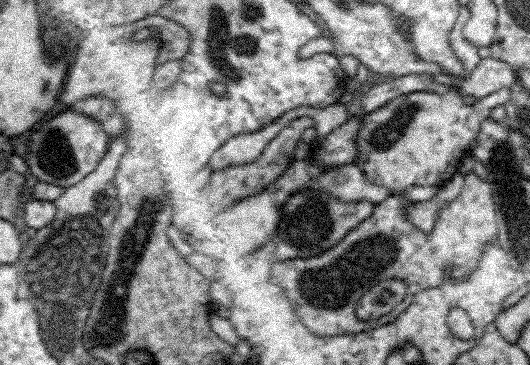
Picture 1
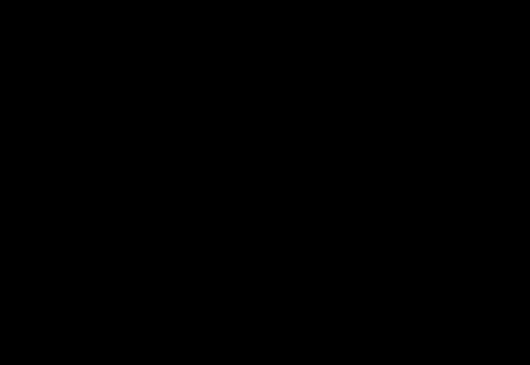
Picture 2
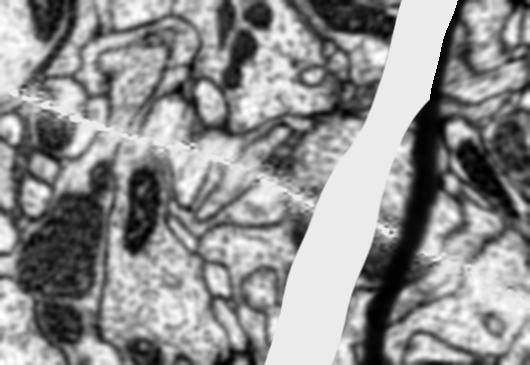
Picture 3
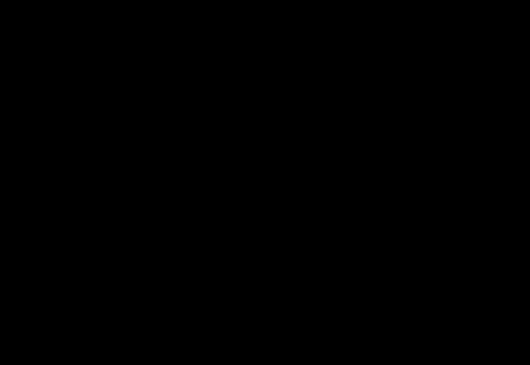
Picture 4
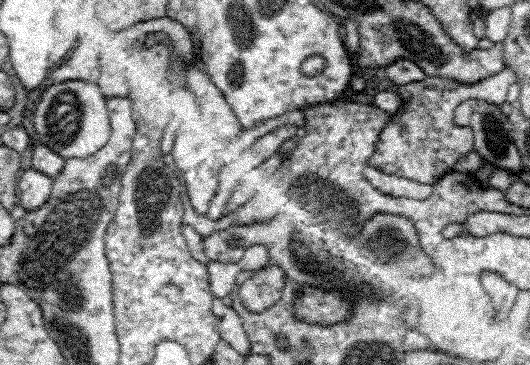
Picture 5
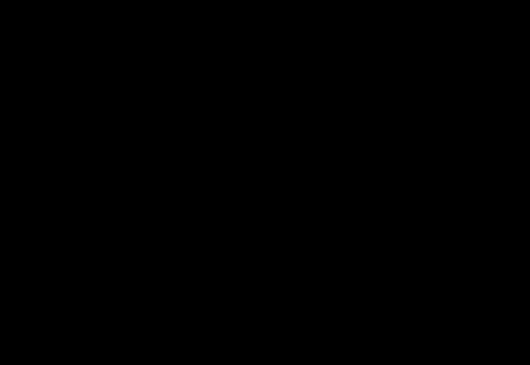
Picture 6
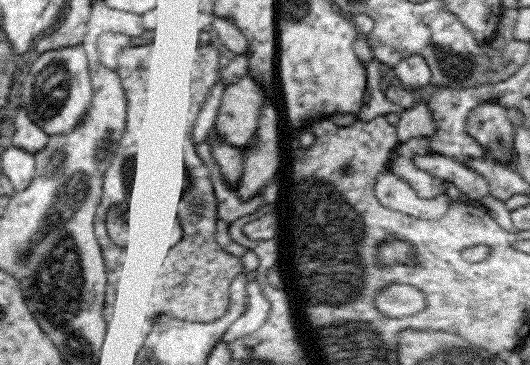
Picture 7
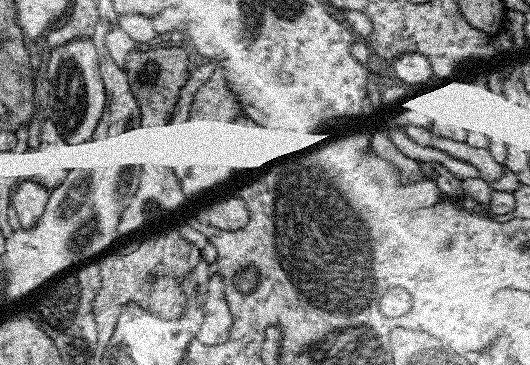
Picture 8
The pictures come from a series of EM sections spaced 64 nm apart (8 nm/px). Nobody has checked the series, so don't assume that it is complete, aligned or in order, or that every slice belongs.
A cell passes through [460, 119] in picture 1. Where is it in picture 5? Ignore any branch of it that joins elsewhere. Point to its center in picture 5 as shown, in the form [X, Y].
[421, 143]

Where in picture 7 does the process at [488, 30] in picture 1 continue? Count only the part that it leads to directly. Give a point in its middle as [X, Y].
[527, 28]

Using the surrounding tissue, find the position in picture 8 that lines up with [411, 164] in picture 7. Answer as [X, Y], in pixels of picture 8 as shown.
[395, 148]

